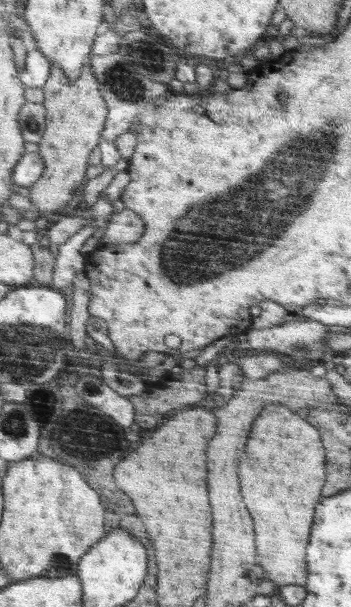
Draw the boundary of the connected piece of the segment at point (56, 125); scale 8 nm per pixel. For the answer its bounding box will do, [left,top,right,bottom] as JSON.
[29,65,109,217]

